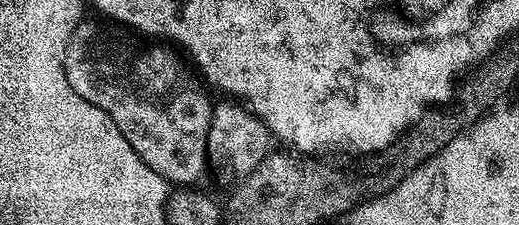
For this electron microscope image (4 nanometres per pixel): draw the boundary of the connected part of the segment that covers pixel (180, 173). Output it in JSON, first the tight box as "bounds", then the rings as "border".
{"bounds":[64,20,212,184],"border":[[[83,20],[83,22],[82,22],[82,23],[80,23],[80,25],[79,25],[79,26],[77,26],[77,27],[76,27],[76,28],[75,28],[75,29],[74,29],[74,31],[73,31],[73,32],[72,32],[72,36],[71,36],[71,37],[70,37],[70,39],[69,39],[69,40],[68,40],[68,48],[64,48],[64,76],[68,76],[68,84],[72,84],[72,92],[76,92],[76,96],[84,96],[84,100],[88,100],[88,104],[96,104],[96,105],[97,105],[97,106],[99,106],[99,107],[100,107],[100,109],[101,109],[101,110],[103,110],[103,111],[104,111],[104,112],[108,112],[108,116],[112,116],[112,124],[116,124],[116,128],[120,128],[120,132],[121,132],[121,133],[122,133],[122,135],[123,135],[123,136],[124,136],[124,140],[128,140],[128,144],[132,144],[132,152],[136,152],[136,156],[140,156],[140,160],[144,160],[144,164],[148,164],[148,168],[149,168],[149,170],[152,170],[152,171],[154,171],[154,173],[155,173],[155,175],[157,175],[157,177],[159,177],[159,178],[161,178],[161,179],[163,179],[163,180],[165,180],[165,181],[166,181],[166,182],[167,182],[167,183],[170,183],[170,182],[178,182],[178,183],[174,183],[174,184],[192,184],[192,183],[188,183],[188,182],[194,182],[194,181],[196,181],[196,180],[197,180],[197,178],[198,178],[198,177],[200,177],[200,176],[201,176],[201,174],[202,174],[202,173],[204,173],[204,172],[205,172],[205,170],[206,170],[206,166],[207,166],[207,167],[208,167],[208,155],[207,155],[207,152],[206,152],[206,137],[207,137],[207,136],[208,136],[208,132],[209,132],[209,131],[210,131],[210,116],[211,116],[211,113],[212,113],[212,102],[209,102],[209,100],[208,100],[208,99],[206,99],[206,94],[207,94],[207,91],[206,91],[206,90],[205,90],[205,89],[203,89],[203,87],[202,87],[202,86],[201,86],[201,85],[199,85],[199,83],[198,83],[198,82],[197,82],[197,81],[196,81],[196,78],[195,78],[195,75],[194,75],[194,74],[193,74],[193,73],[191,73],[191,71],[190,71],[190,70],[189,70],[189,69],[187,69],[187,70],[188,70],[188,71],[186,71],[186,70],[185,70],[185,68],[184,68],[184,67],[182,67],[182,66],[181,66],[181,64],[180,64],[180,63],[178,63],[178,62],[177,62],[177,60],[176,60],[176,59],[174,59],[174,58],[173,58],[173,56],[172,56],[172,55],[170,55],[170,54],[169,54],[169,52],[168,52],[168,51],[166,51],[166,50],[165,50],[165,48],[166,48],[166,49],[167,49],[167,47],[166,47],[166,46],[165,46],[165,45],[162,45],[162,44],[146,44],[146,45],[150,45],[150,46],[137,46],[137,44],[136,44],[136,43],[134,43],[134,42],[122,42],[122,38],[121,38],[121,36],[120,36],[120,35],[118,35],[118,34],[117,34],[117,32],[118,32],[118,33],[119,33],[119,31],[118,31],[118,30],[117,30],[117,29],[114,29],[114,28],[111,28],[111,27],[110,27],[110,26],[109,26],[109,25],[106,25],[106,24],[103,24],[103,23],[102,23],[102,22],[101,22],[101,21],[98,21],[98,22],[90,22],[90,20]]]}

